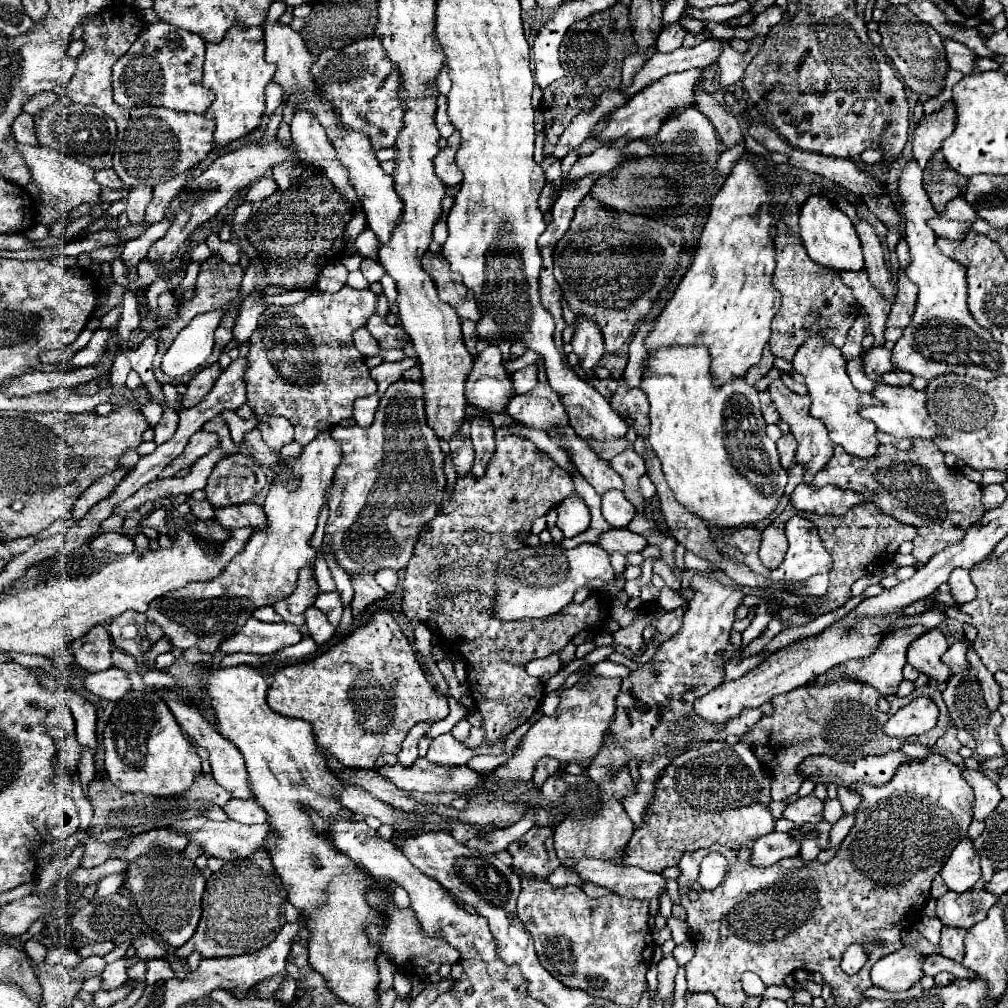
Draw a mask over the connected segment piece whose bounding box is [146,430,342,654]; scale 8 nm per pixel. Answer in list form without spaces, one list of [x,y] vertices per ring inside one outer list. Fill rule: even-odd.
[[[320,432],[308,446],[302,446],[302,456],[298,460],[286,462],[290,470],[274,478],[264,502],[268,526],[254,532],[244,550],[236,554],[212,582],[190,582],[188,586],[168,592],[152,602],[146,616],[164,630],[164,636],[172,640],[174,648],[188,650],[196,646],[202,652],[214,654],[226,638],[236,634],[244,622],[252,618],[256,608],[272,606],[296,590],[300,568],[316,556],[310,538],[316,532],[318,516],[326,502],[324,494],[332,484],[340,456],[340,446],[336,446],[330,432]],[[294,476],[300,476],[300,484],[290,492],[286,482]]]

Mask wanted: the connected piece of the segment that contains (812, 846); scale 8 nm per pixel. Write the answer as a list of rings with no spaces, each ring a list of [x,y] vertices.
[[[810,830],[808,836],[806,836],[806,840],[800,840],[800,846],[802,846],[800,858],[806,860],[806,862],[814,860],[818,856],[818,852],[820,852],[820,848],[818,848],[818,832]]]

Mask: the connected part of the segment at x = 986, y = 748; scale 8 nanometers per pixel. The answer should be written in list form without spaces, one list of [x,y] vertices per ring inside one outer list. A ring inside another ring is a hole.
[[[974,650],[968,652],[968,660],[972,664],[972,670],[968,670],[964,674],[954,674],[948,680],[946,690],[942,692],[944,702],[948,706],[952,722],[958,728],[964,728],[964,730],[968,730],[974,736],[974,740],[976,740],[976,754],[978,756],[982,756],[982,758],[1002,756],[1004,748],[1000,746],[1000,740],[998,740],[998,734],[996,734],[996,728],[1002,722],[1002,716],[998,714],[998,706],[1002,704],[1002,700],[1000,700],[1002,688],[994,680],[992,672],[988,672],[986,666],[980,662],[980,658],[978,658],[978,654]]]

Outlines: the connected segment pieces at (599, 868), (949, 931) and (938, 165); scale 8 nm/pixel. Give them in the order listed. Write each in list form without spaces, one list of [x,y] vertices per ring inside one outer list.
[[[582,858],[576,860],[578,874],[598,886],[610,888],[626,898],[660,898],[666,890],[666,878],[632,866],[616,866],[608,860]]]
[[[944,926],[938,954],[942,954],[944,958],[962,962],[962,958],[964,958],[964,936],[966,936],[966,930]]]
[[[936,152],[930,160],[930,168],[924,170],[924,190],[930,196],[930,202],[936,212],[944,212],[946,204],[958,194],[964,196],[968,178],[946,168],[946,160],[942,152]]]

